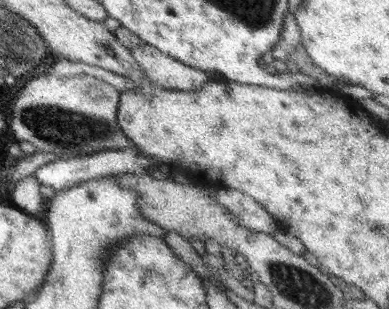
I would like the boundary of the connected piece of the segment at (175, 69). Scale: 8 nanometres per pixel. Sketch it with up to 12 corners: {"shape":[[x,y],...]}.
{"shape":[[143,43],[130,49],[152,84],[200,90],[211,77]]}

